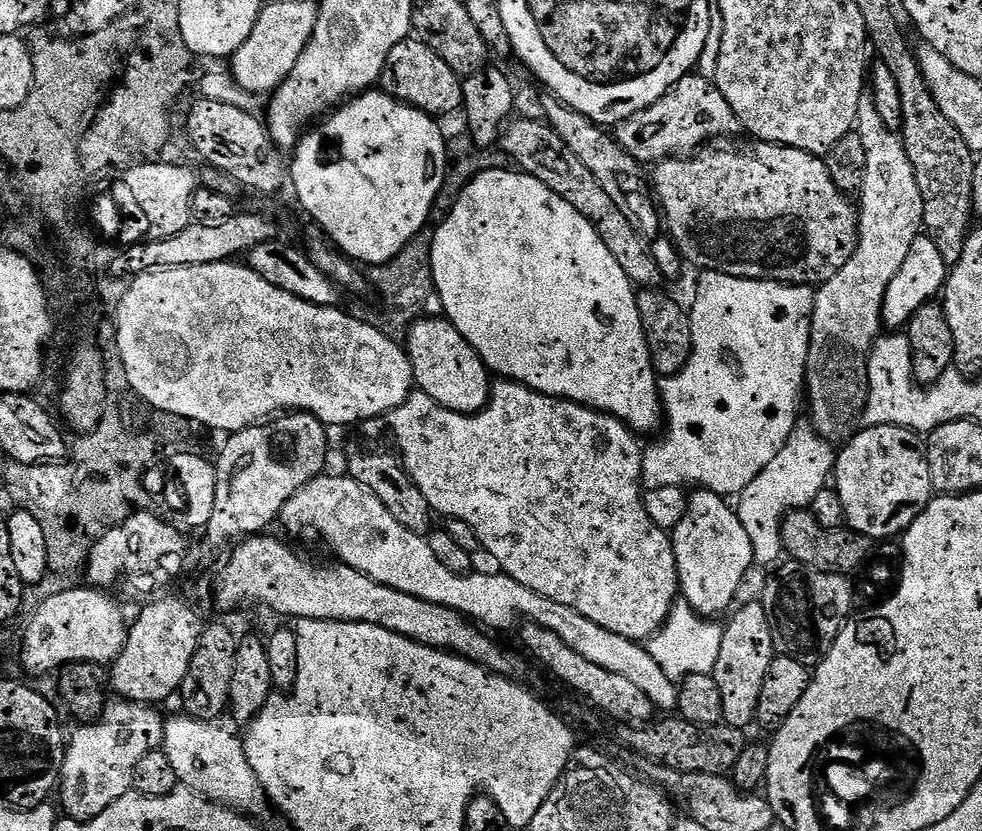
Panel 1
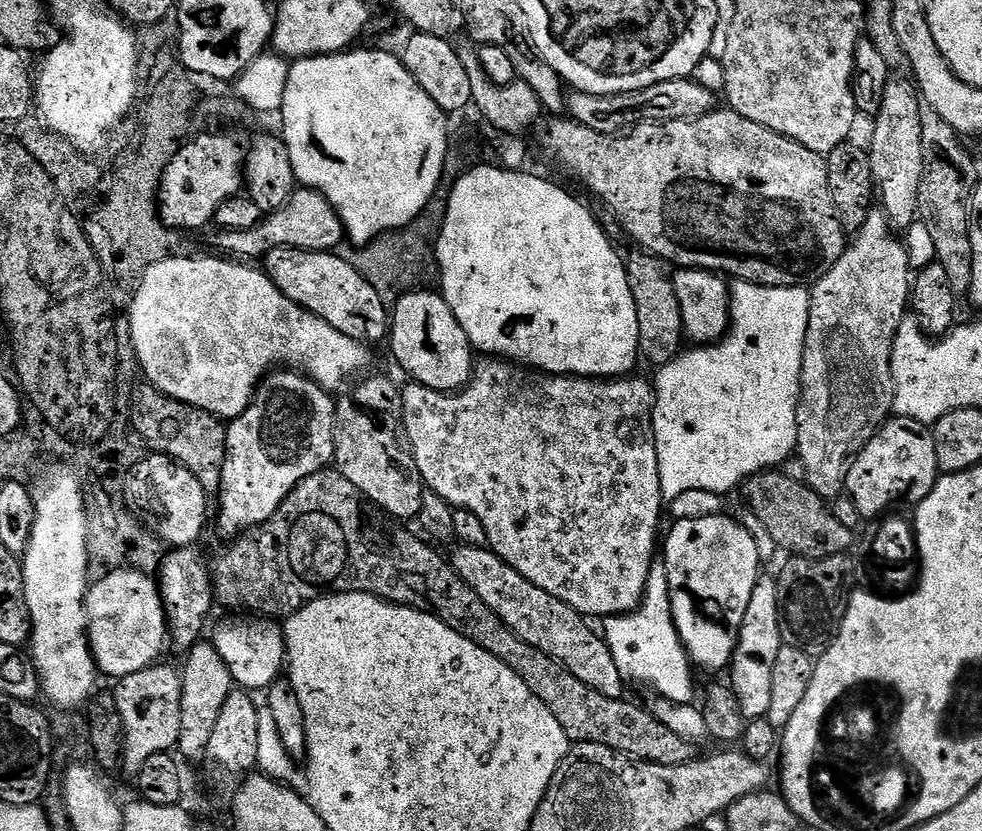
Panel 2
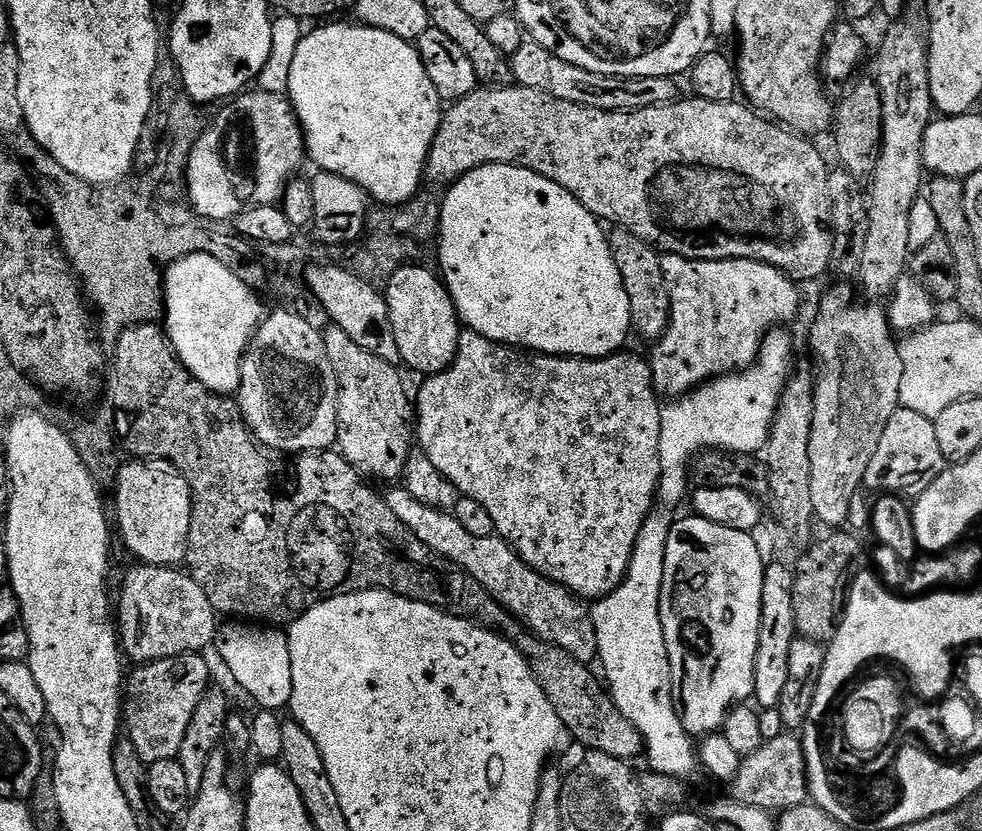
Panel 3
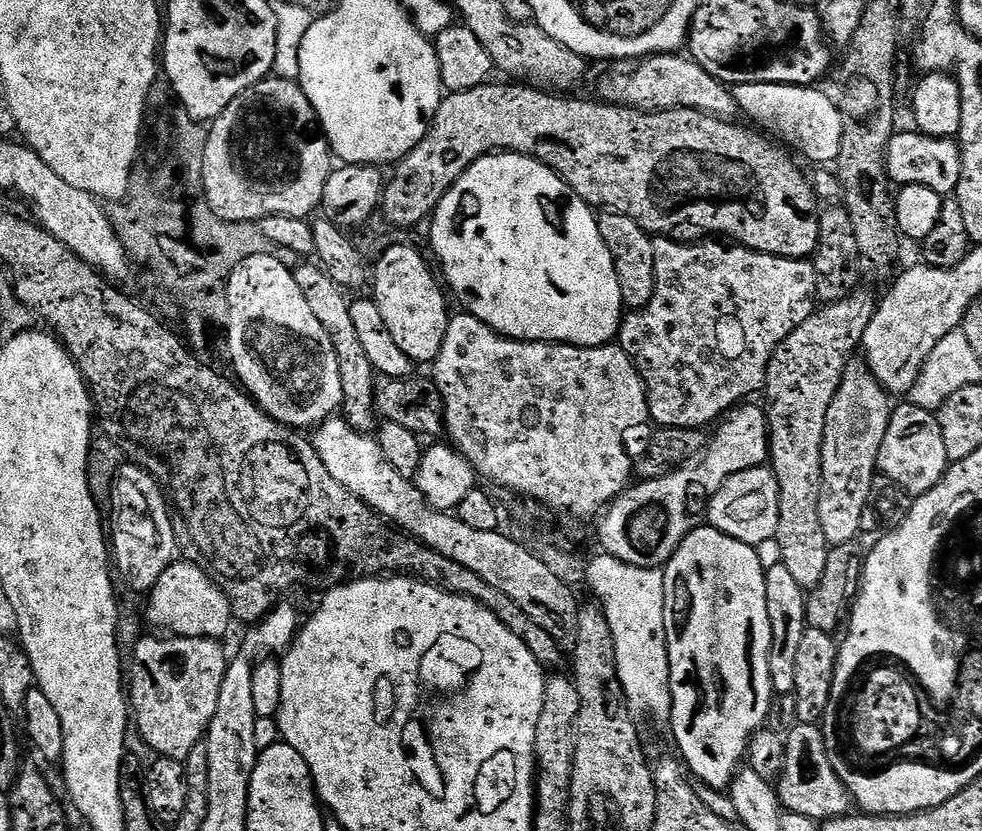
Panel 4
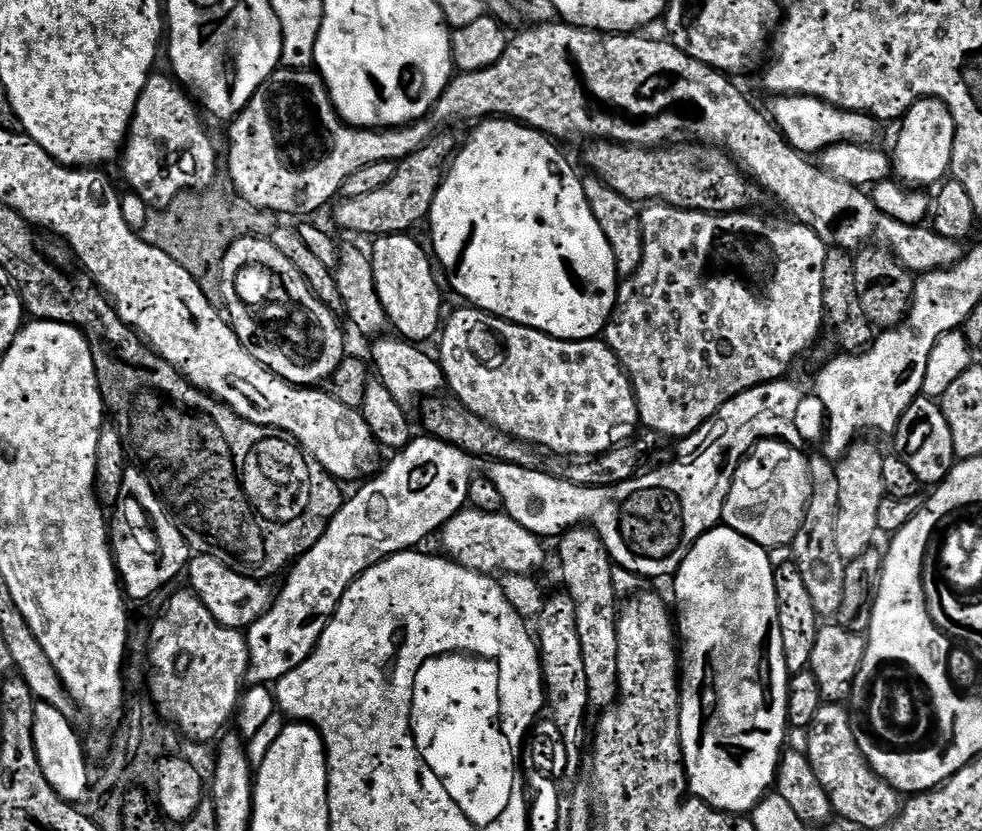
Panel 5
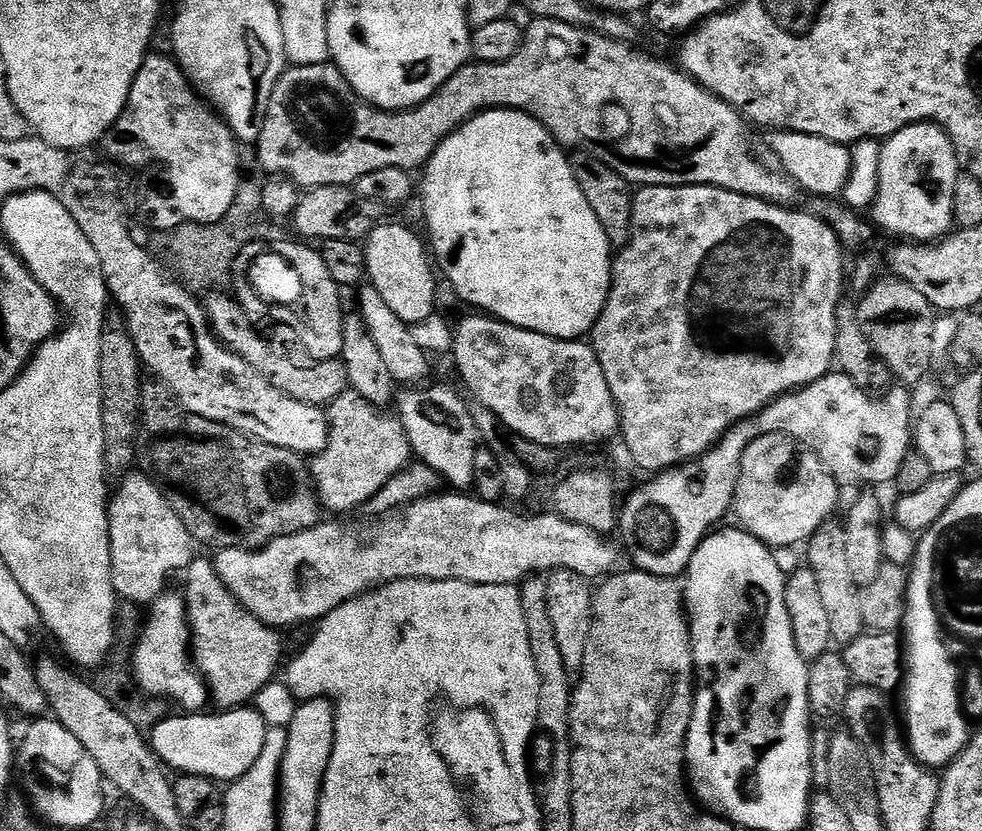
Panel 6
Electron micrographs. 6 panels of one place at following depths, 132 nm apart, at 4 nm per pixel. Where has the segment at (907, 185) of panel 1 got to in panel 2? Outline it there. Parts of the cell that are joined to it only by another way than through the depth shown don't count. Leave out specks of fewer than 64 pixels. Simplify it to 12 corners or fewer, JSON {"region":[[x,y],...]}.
{"region":[[873,210],[811,285],[795,455],[823,500],[893,415],[908,250]]}

